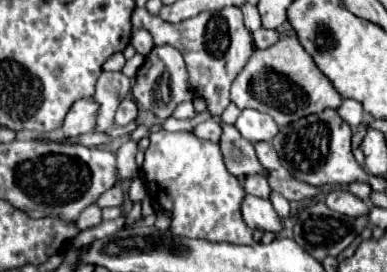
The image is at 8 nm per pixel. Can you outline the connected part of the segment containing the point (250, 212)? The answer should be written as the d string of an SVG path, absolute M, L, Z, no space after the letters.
M247 195L243 201L243 219L251 229L259 229L259 231L271 231L271 233L279 233L283 229L283 221L279 219L279 215L275 213L273 205L269 203L269 199L261 199L261 197L251 197Z

